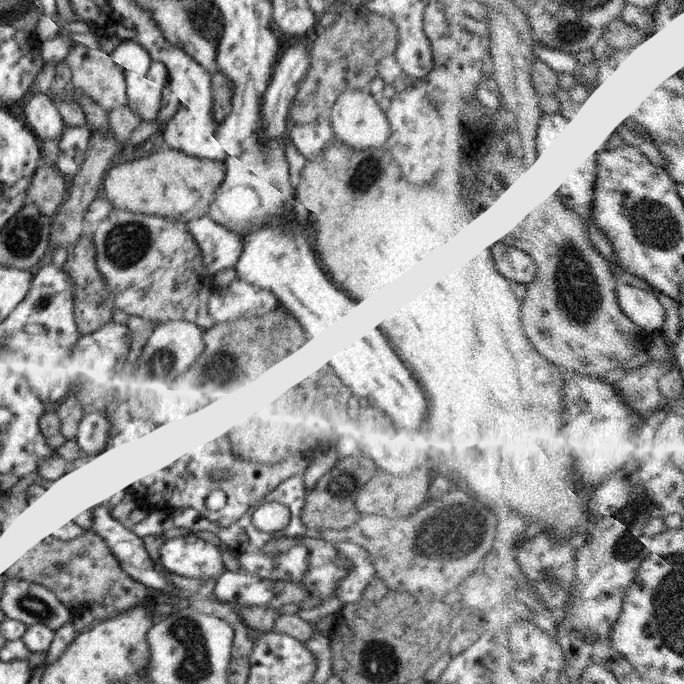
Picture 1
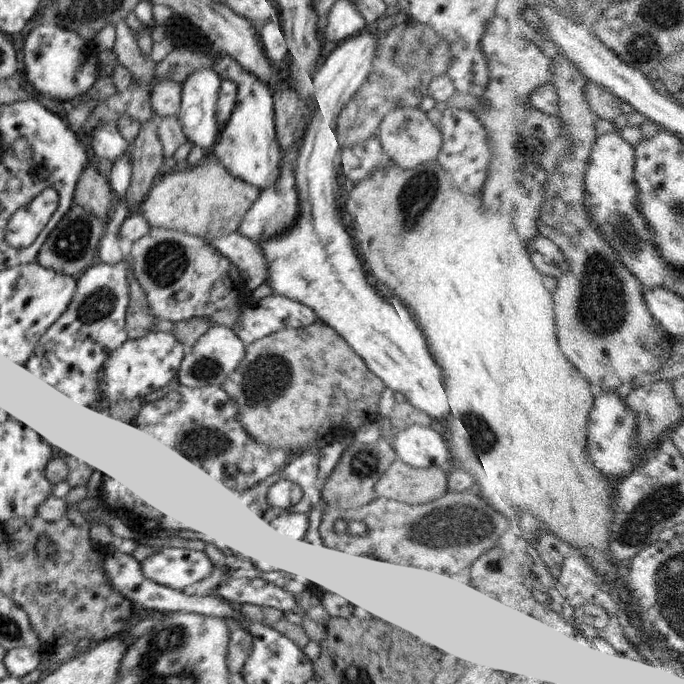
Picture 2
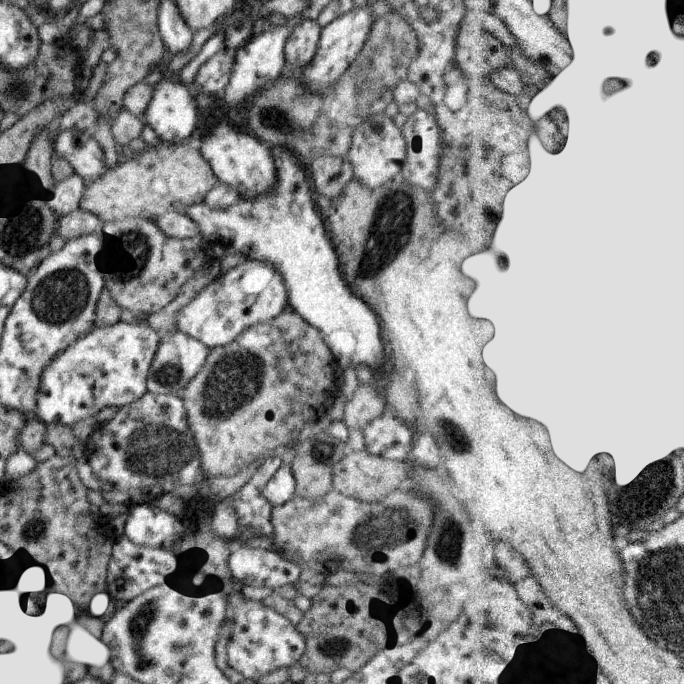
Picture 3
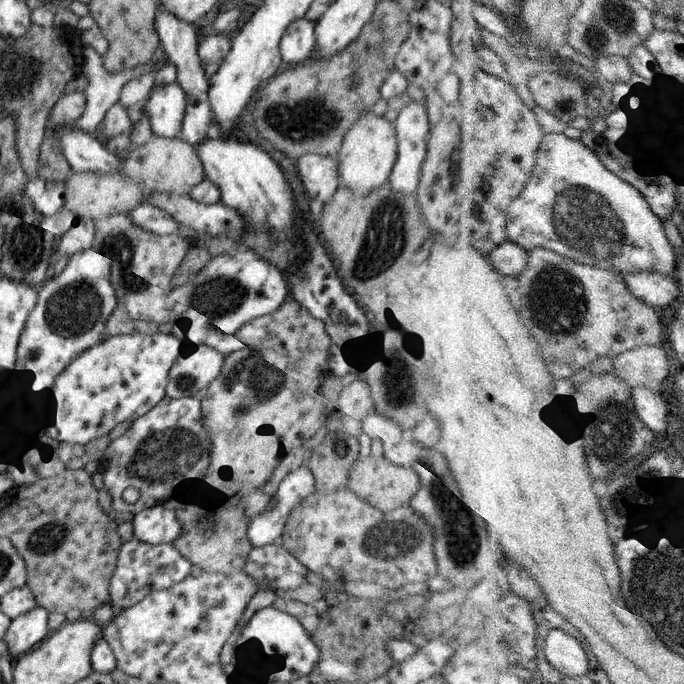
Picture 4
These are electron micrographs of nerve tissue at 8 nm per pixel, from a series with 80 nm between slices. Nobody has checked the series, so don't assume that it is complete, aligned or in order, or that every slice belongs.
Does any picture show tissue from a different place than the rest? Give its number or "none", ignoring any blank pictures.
none

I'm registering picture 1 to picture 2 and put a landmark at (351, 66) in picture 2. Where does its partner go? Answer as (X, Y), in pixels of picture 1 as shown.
(301, 60)

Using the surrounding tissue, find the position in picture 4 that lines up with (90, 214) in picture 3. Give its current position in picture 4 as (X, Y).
(80, 209)

